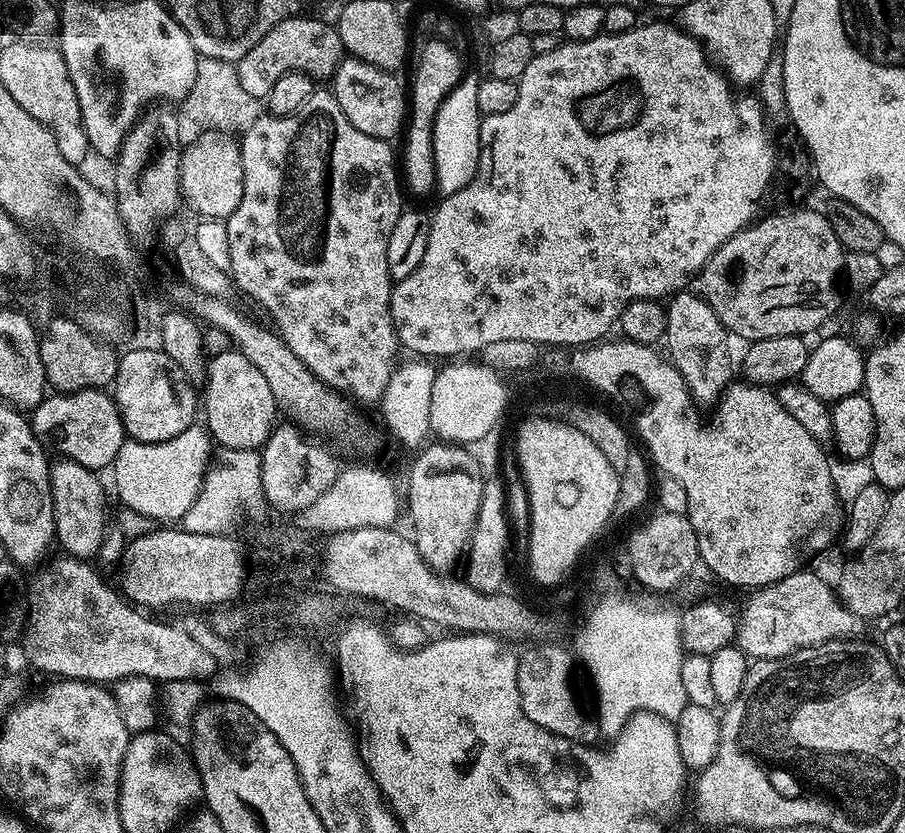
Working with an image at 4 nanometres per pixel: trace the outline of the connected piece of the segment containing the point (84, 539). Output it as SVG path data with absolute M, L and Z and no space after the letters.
M57 458L51 461L48 469L48 481L52 487L52 505L54 506L54 522L56 523L55 543L61 544L63 551L77 558L92 558L97 555L102 545L106 518L104 518L104 488L95 471L78 462L67 458Z

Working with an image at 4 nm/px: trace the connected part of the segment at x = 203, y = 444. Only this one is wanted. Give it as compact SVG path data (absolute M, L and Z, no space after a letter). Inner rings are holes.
M195 424L162 443L140 443L127 439L112 465L114 482L121 500L134 512L168 524L183 519L203 491L204 478L212 462L211 435Z

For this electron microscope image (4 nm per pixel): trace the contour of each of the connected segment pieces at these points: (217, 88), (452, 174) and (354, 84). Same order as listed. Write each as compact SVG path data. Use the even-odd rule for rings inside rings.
M201 57L194 86L191 87L190 94L181 99L174 122L183 143L189 144L208 132L230 133L235 136L243 134L261 114L261 101L242 89L236 67L231 61Z
M467 71L454 90L442 102L435 118L435 136L432 139L435 150L435 174L437 191L441 195L456 193L468 185L477 172L480 161L480 122L478 110L478 86L481 77Z
M344 58L341 59L339 66L336 67L335 73L331 77L330 91L335 96L338 106L342 106L342 114L346 114L346 118L350 118L350 123L358 126L358 130L362 130L362 134L370 134L370 138L392 142L395 141L396 135L398 135L397 137L401 135L406 124L406 113L410 108L409 101L406 99L405 85L403 88L396 76L399 75L395 71L379 68L365 60Z

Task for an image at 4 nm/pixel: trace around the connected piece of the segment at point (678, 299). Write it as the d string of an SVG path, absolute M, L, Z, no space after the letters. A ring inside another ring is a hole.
M692 290L675 293L667 301L666 311L668 317L664 340L668 344L667 359L682 374L693 400L701 403L717 401L733 379L732 356L728 353L728 329L720 321L718 314L714 314L712 307L704 301L704 297Z

